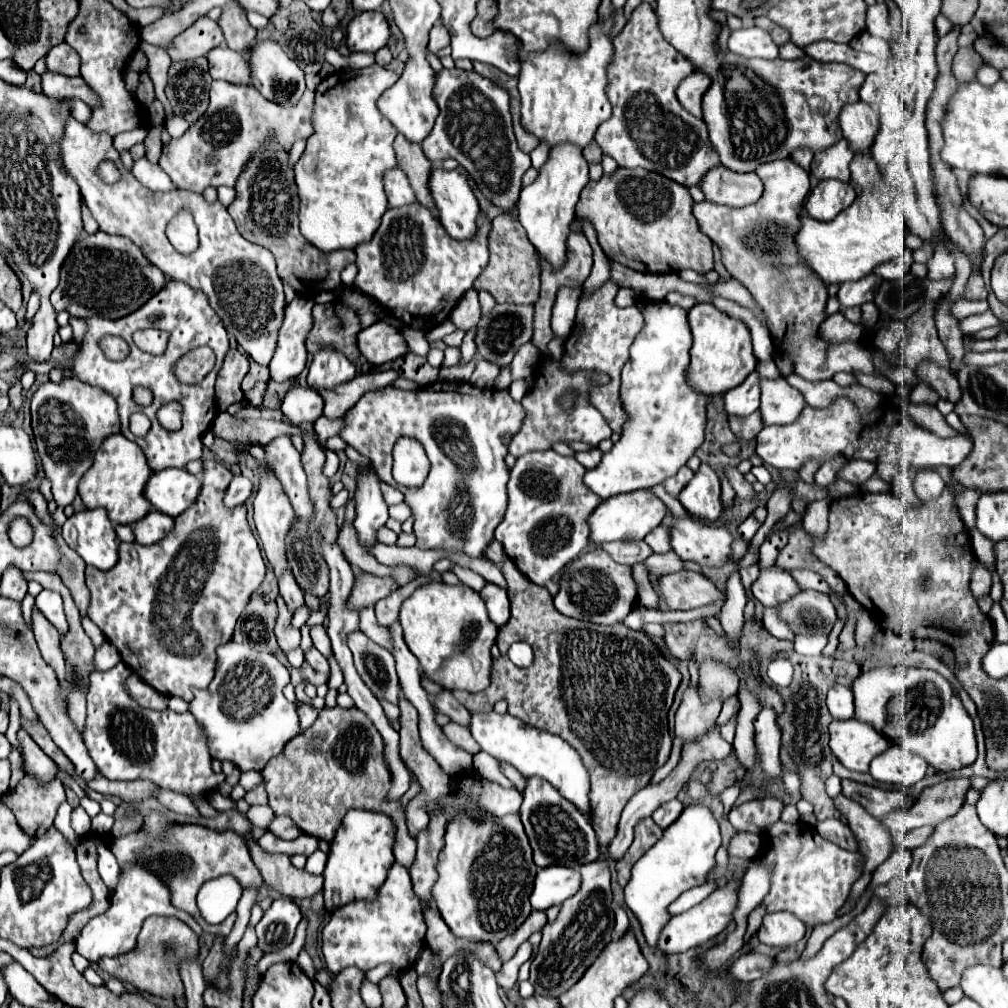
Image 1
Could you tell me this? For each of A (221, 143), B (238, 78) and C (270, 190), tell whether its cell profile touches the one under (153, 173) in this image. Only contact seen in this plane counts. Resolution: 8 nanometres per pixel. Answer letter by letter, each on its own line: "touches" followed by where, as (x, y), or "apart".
A: touches (168, 176)
B: apart
C: apart

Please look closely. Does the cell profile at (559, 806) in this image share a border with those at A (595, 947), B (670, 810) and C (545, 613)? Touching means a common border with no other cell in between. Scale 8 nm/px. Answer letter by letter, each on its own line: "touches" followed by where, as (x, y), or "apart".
A: touches (587, 863)
B: apart
C: touches (596, 834)

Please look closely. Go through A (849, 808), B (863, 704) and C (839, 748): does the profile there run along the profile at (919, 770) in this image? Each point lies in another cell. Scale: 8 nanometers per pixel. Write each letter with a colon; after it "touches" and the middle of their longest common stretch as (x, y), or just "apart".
A: apart
B: touches (919, 756)
C: touches (876, 756)

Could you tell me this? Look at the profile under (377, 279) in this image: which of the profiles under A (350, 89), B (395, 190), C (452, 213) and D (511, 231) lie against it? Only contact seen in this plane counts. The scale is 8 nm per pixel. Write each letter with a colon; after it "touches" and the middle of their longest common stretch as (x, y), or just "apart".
A: touches (374, 232)
B: touches (403, 205)
C: touches (456, 238)
D: touches (490, 253)

